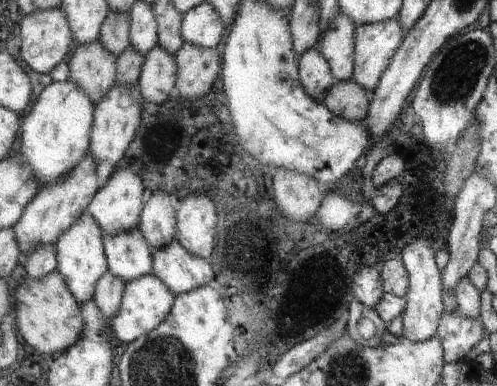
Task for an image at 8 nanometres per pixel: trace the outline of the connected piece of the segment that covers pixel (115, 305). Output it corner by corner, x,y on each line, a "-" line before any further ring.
111,270
97,282
94,300
102,309
103,315
109,323
120,310
126,284
123,278
117,277
117,274
114,274

